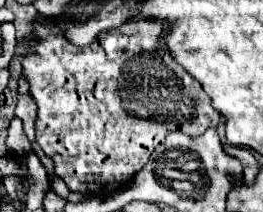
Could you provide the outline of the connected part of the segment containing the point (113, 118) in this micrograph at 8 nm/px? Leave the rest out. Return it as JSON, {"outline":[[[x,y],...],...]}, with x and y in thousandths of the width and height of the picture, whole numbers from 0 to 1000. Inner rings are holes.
{"outline":[[[194,90],[202,108],[190,113],[133,108],[137,212],[84,288],[84,363],[106,382],[114,448],[144,495],[137,675],[198,750],[205,816],[259,873],[266,901],[418,920],[471,882],[510,816],[563,769],[593,684],[624,675],[624,646],[646,618],[692,618],[722,646],[753,646],[791,599],[821,599],[837,580],[837,542],[798,495],[798,458],[768,429],[768,401],[677,316],[646,241],[612,212],[616,108],[555,90],[510,99],[510,118],[471,108],[464,132],[380,156],[342,222],[281,222],[251,184],[236,127],[213,118],[213,90]],[[548,514],[601,514],[601,561],[578,561],[570,533],[548,533]]]}

